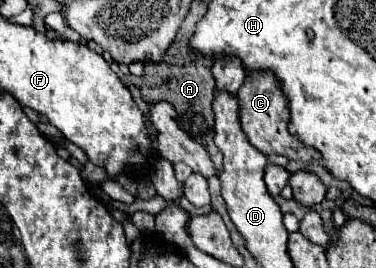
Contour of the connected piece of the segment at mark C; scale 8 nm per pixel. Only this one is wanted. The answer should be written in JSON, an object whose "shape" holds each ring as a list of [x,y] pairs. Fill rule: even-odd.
{"shape":[[[263,72],[259,76],[249,76],[243,84],[243,88],[239,88],[239,94],[237,94],[237,100],[239,100],[239,116],[241,116],[241,128],[243,132],[247,134],[247,140],[265,156],[271,156],[271,154],[281,154],[289,160],[301,160],[301,162],[313,162],[313,160],[319,160],[319,154],[297,142],[289,132],[287,132],[287,104],[285,104],[285,98],[277,86],[277,80],[269,74],[269,72]]]}

